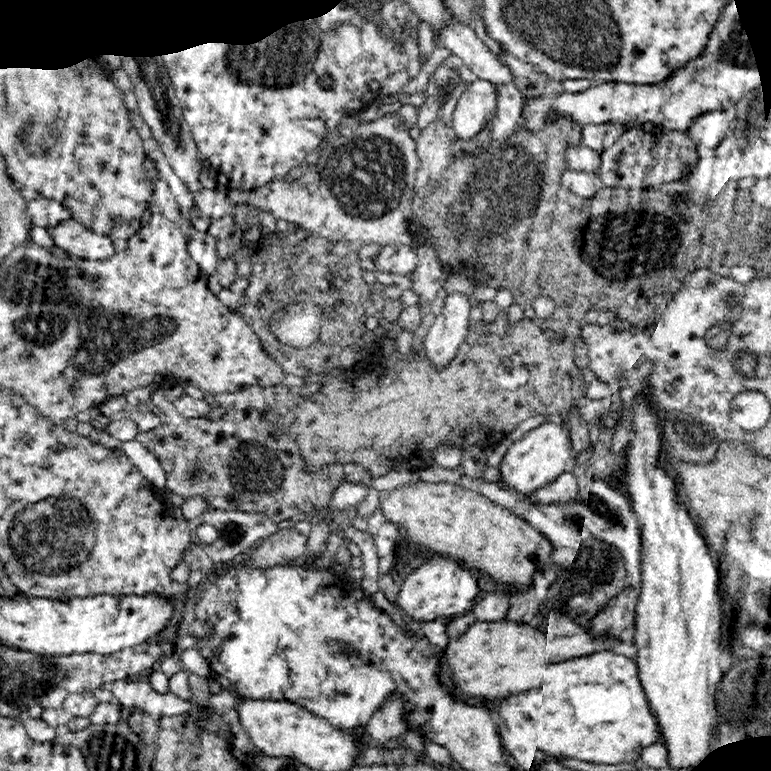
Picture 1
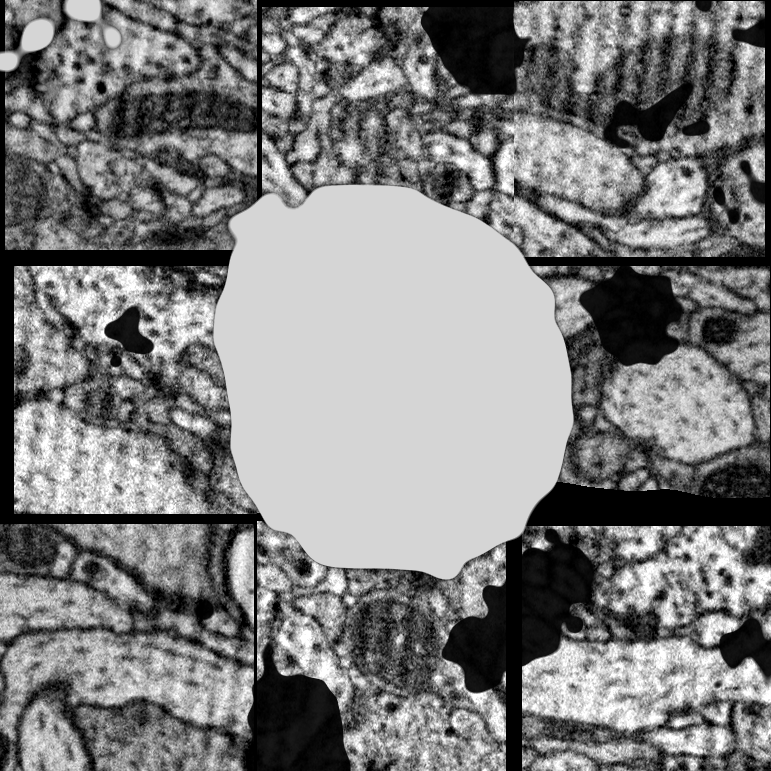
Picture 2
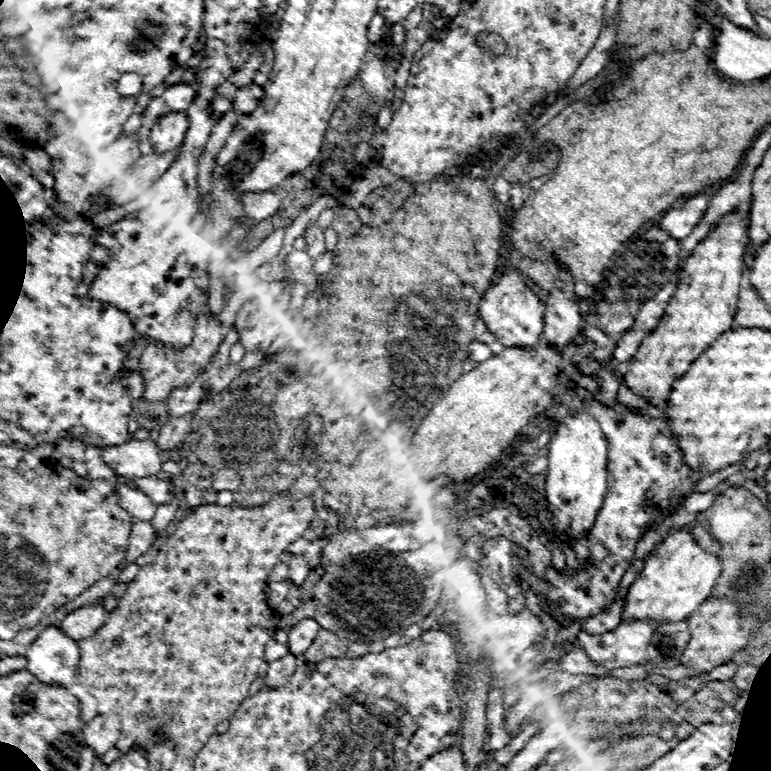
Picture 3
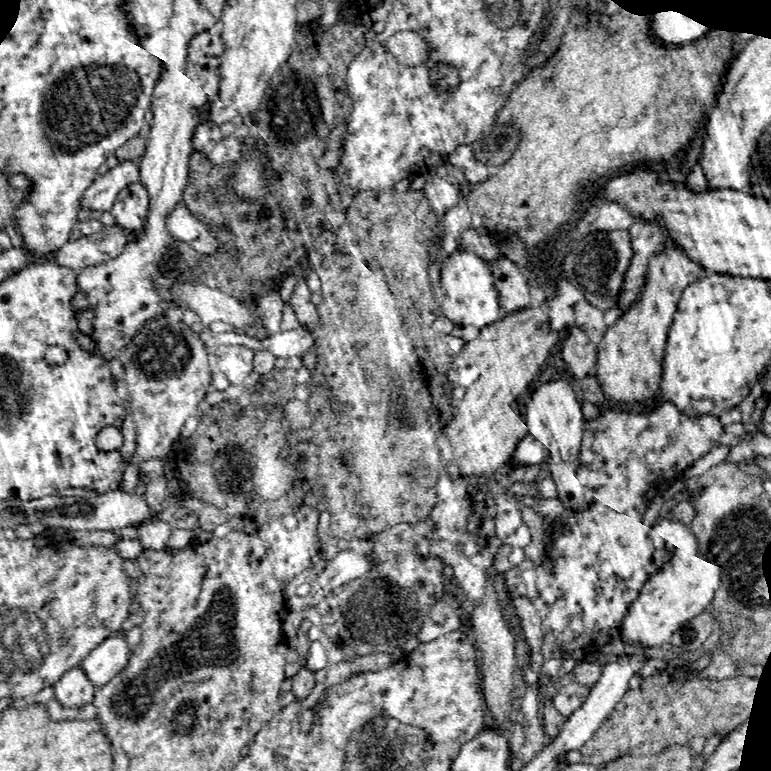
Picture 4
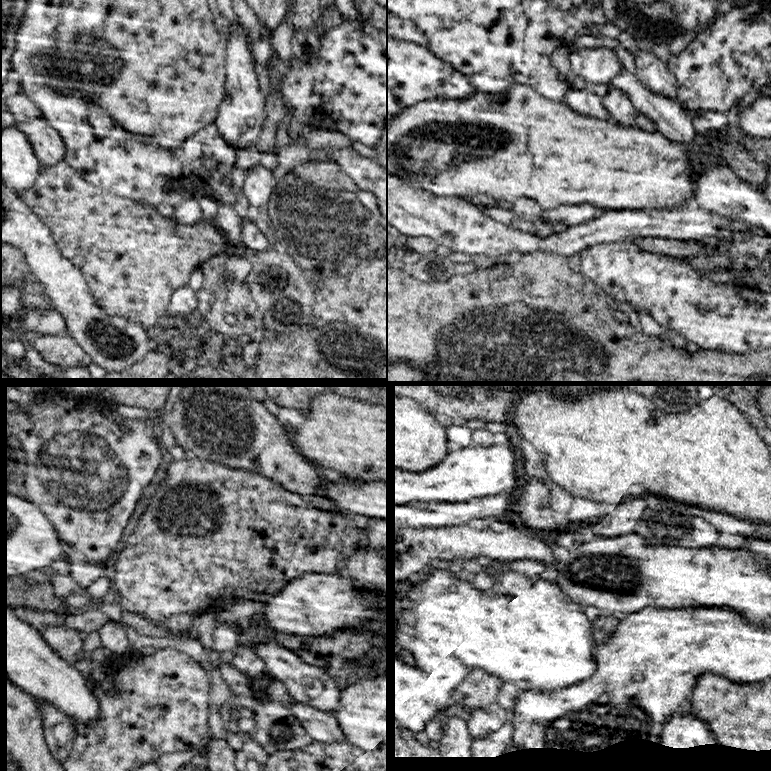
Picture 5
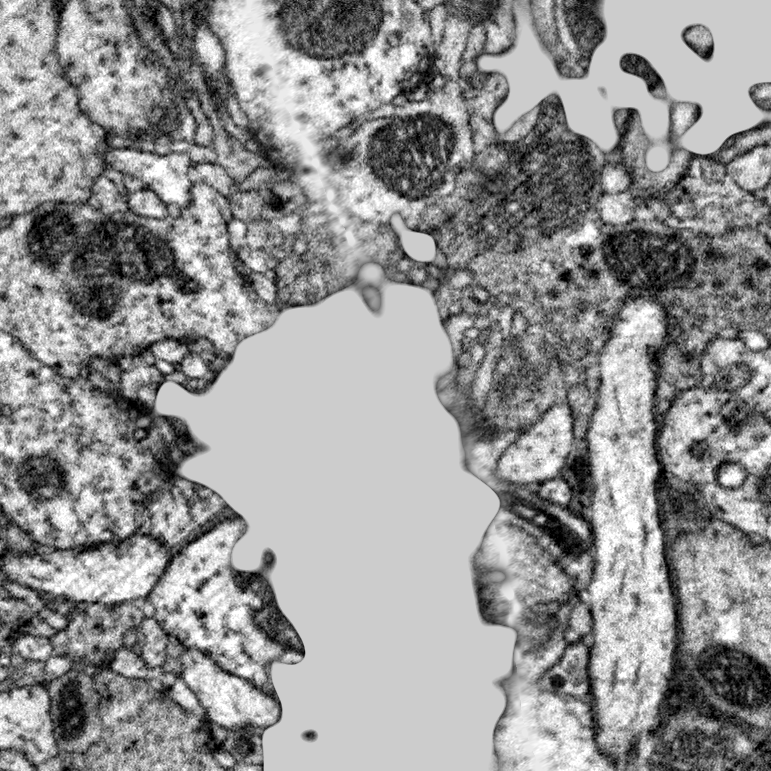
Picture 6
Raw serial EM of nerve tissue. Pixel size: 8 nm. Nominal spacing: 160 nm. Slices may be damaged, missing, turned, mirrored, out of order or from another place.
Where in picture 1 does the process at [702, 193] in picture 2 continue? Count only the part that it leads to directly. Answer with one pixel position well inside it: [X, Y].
[546, 452]

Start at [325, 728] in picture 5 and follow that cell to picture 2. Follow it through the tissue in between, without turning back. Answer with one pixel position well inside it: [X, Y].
[442, 148]

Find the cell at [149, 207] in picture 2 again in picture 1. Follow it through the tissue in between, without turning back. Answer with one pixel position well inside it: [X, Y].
[395, 258]

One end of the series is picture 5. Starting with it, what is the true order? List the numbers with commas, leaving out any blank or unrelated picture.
5, 2, 3, 4, 1, 6

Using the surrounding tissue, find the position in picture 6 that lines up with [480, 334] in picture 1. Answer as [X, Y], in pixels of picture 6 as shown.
[490, 330]

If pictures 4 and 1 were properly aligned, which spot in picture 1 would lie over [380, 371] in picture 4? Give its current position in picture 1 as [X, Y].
[423, 390]

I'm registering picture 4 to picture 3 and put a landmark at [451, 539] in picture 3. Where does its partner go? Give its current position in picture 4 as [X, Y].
[468, 560]

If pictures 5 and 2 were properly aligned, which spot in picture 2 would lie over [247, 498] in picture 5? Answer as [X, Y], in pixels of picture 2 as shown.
[416, 720]

